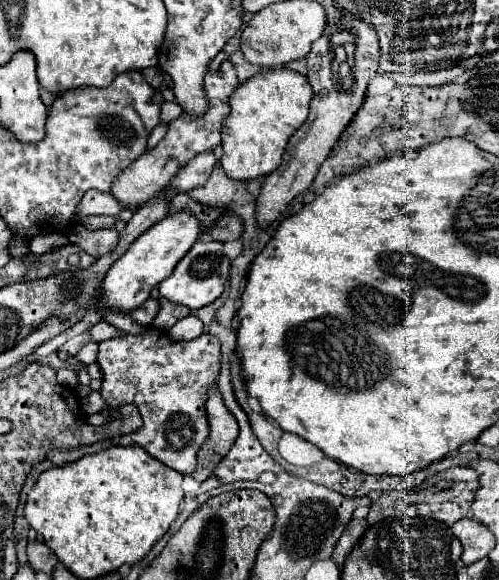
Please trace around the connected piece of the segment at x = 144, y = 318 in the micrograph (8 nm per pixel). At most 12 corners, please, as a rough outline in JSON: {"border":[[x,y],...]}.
{"border":[[147,299],[131,317],[139,325],[151,325],[159,313],[159,301]]}

